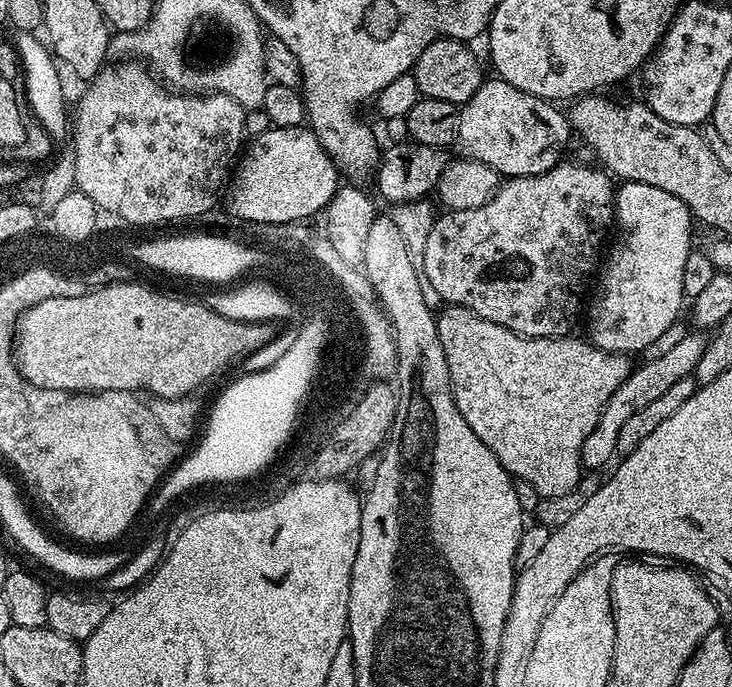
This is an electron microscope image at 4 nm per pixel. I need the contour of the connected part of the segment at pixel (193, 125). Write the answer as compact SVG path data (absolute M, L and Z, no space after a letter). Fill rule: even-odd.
M128 58L123 62L116 62L116 65L111 68L111 66L105 66L101 68L100 72L95 76L93 80L87 85L88 88L84 93L80 96L80 105L75 105L74 108L74 119L70 124L70 145L72 144L72 148L70 148L70 154L74 158L74 178L76 179L76 188L82 194L86 194L86 198L90 198L90 202L94 202L97 206L97 209L101 213L109 212L112 216L117 216L120 220L125 220L128 224L168 224L171 220L192 220L195 216L204 216L208 211L211 210L212 207L216 204L216 199L221 199L222 189L225 187L226 181L229 179L230 173L233 171L234 165L237 163L238 157L242 152L242 145L246 140L246 133L244 131L244 114L246 111L245 105L239 104L236 101L236 97L234 96L226 96L222 92L213 92L211 94L199 94L200 96L180 96L184 94L177 94L175 91L169 90L139 59L136 58Z

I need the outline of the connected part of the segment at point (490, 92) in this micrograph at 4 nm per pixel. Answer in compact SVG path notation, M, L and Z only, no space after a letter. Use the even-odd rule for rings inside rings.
M485 79L466 103L459 109L460 121L456 144L463 155L490 166L501 177L537 176L546 174L561 163L568 139L573 139L572 125L555 103L526 94L505 80Z

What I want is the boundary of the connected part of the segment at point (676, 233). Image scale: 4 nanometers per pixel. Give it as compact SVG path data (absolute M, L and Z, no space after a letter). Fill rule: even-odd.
M624 182L614 192L614 224L617 229L620 227L620 237L609 250L604 269L598 272L600 285L596 292L600 295L600 301L592 312L590 339L607 352L639 354L646 346L650 346L650 342L666 334L675 320L681 319L680 307L686 304L682 290L682 269L686 266L686 258L694 251L694 217L682 198L674 198L674 194L658 190L658 186L646 186L646 182Z

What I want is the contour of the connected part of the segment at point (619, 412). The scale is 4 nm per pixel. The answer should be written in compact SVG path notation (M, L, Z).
M692 330L684 335L682 342L675 344L668 353L661 354L654 362L646 362L633 367L626 382L622 382L622 386L618 386L618 390L614 390L614 394L610 394L610 402L606 402L606 406L602 410L602 418L598 418L598 426L594 426L594 430L590 430L586 442L582 442L581 465L588 470L600 470L596 468L604 467L607 469L616 456L618 433L621 432L625 422L633 414L638 414L638 410L644 409L649 402L655 402L669 386L674 386L674 382L693 375L698 366L698 358L702 358L708 342L709 337L703 331Z

